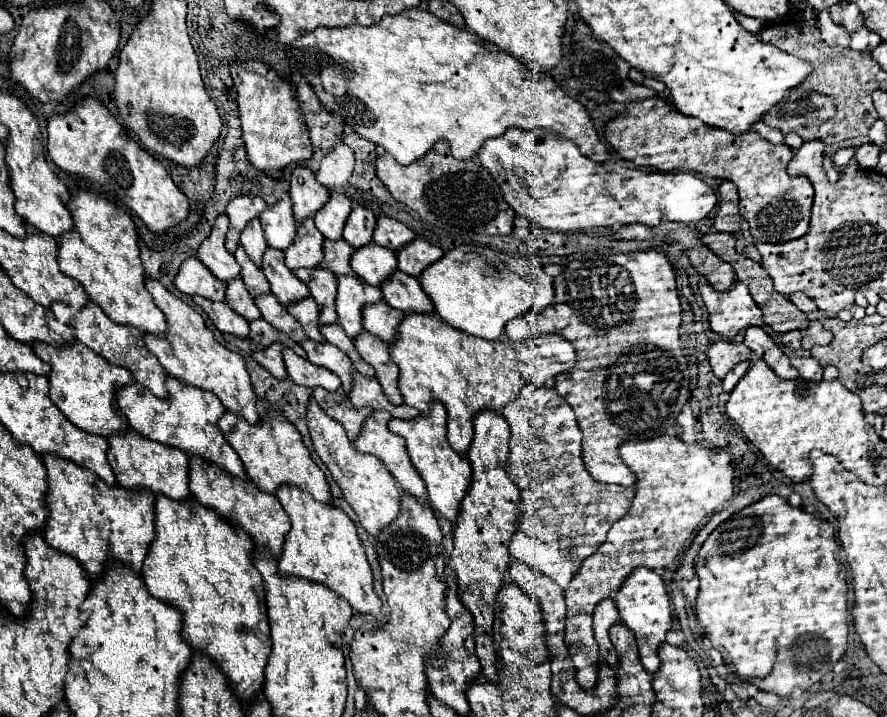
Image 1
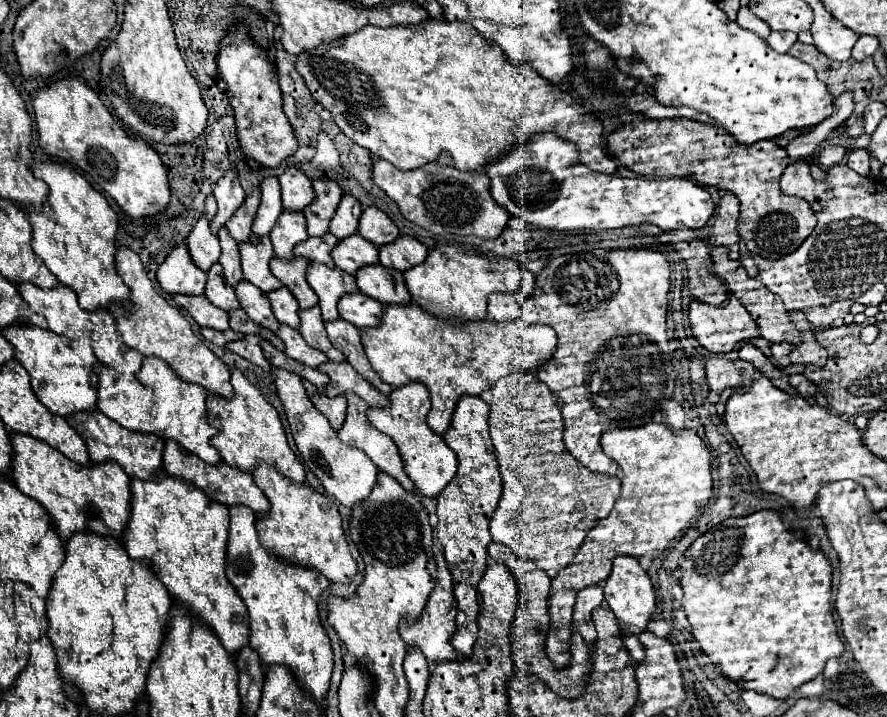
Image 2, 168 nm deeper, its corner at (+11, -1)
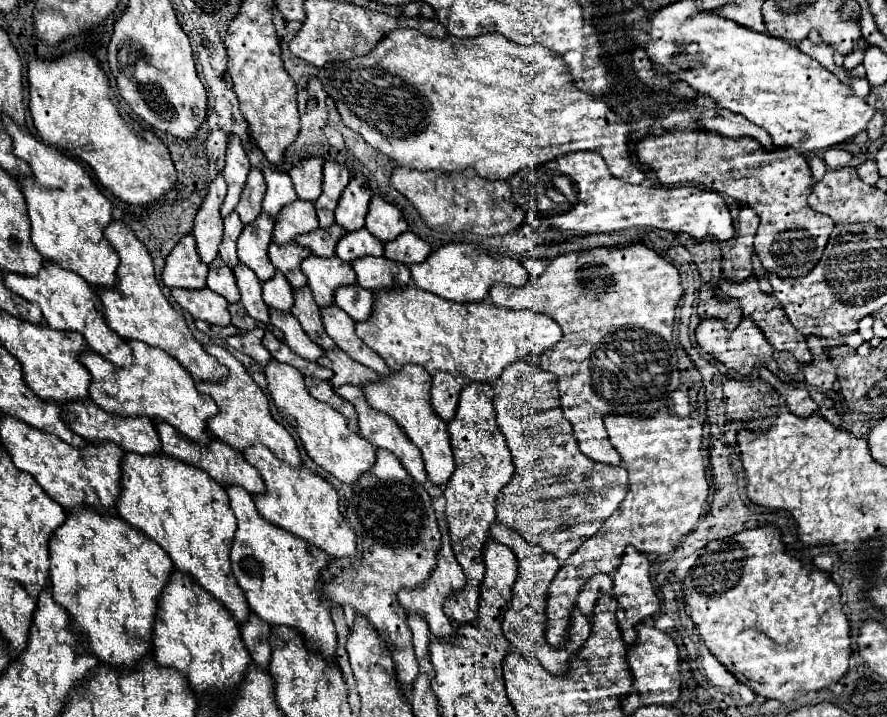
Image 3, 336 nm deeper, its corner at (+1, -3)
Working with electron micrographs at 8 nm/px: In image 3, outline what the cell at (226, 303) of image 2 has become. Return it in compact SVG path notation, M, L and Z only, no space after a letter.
M216 257L210 263L206 285L212 291L216 291L218 295L222 295L228 303L238 303L240 301L240 293L238 293L238 285L236 285L234 273L232 273L232 269L228 265L224 265L224 261L220 257Z

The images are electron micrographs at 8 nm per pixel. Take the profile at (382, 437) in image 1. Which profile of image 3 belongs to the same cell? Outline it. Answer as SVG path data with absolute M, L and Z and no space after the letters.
M342 385L342 387L336 387L334 393L340 395L340 397L344 397L344 399L348 399L348 401L356 407L356 411L358 411L358 427L360 427L360 435L362 435L366 441L370 441L374 447L390 449L390 451L400 459L400 463L404 465L404 469L406 469L418 483L424 483L424 481L426 481L426 469L424 469L422 455L420 455L418 447L406 437L406 433L400 429L400 425L398 425L390 415L380 413L380 411L376 411L374 407L370 407L370 405L366 403L366 399L364 399L362 389L356 387L356 385Z

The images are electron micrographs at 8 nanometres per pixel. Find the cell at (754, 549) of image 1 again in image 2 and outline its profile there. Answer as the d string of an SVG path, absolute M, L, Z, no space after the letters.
M762 509L762 511L756 511L756 513L746 515L746 517L732 517L732 519L726 519L724 523L720 523L718 527L706 531L684 553L684 561L680 565L680 571L682 571L680 585L684 589L682 607L686 609L686 617L688 617L690 625L692 625L692 635L698 639L702 651L710 657L710 661L728 679L732 679L736 683L740 683L740 681L754 681L754 683L742 683L740 685L742 689L752 689L756 693L764 693L764 695L770 695L770 697L786 699L796 687L800 687L802 683L806 683L806 681L814 679L818 673L822 673L822 669L824 669L824 665L826 665L828 659L840 657L844 653L844 645L842 645L842 641L838 637L838 629L836 629L834 615L832 615L832 563L830 563L830 559L820 549L812 549L806 539L798 539L792 531L788 531L784 527L778 511Z

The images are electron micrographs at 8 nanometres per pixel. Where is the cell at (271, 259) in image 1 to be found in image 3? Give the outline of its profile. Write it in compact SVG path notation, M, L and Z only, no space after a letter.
M260 213L256 221L244 227L242 235L238 237L238 259L250 267L260 281L266 281L276 271L268 257L268 245L272 241L272 227L274 221L268 213Z

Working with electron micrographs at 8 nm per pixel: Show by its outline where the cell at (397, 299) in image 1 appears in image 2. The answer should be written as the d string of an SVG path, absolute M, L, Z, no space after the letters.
M370 265L358 271L356 281L364 295L374 297L384 305L408 305L412 301L400 271L392 271L382 265Z

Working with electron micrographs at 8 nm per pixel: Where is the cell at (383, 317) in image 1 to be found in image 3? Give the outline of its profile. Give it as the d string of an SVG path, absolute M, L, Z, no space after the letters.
M344 285L334 291L334 303L354 321L364 321L372 313L374 293L360 285Z

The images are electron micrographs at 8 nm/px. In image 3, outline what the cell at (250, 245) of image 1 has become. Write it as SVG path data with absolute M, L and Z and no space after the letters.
M252 167L250 173L248 173L248 181L246 181L244 189L242 189L240 201L238 201L238 205L236 205L236 211L238 211L240 219L242 219L246 225L248 225L250 221L254 221L256 215L260 215L264 193L266 193L264 177L262 177L260 169Z

